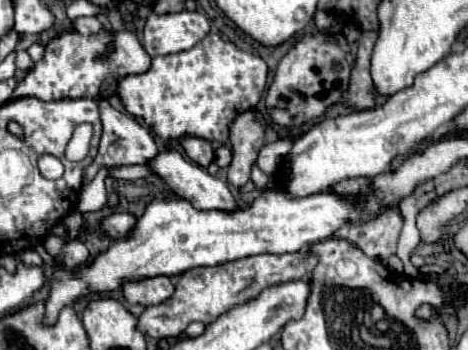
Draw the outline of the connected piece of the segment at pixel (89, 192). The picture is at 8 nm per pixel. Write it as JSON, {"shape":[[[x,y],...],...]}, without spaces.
{"shape":[[[103,167],[91,183],[81,187],[79,201],[77,201],[77,209],[81,213],[99,211],[105,205],[105,203],[101,203],[101,183],[105,183],[105,179],[107,179],[107,167]]]}

